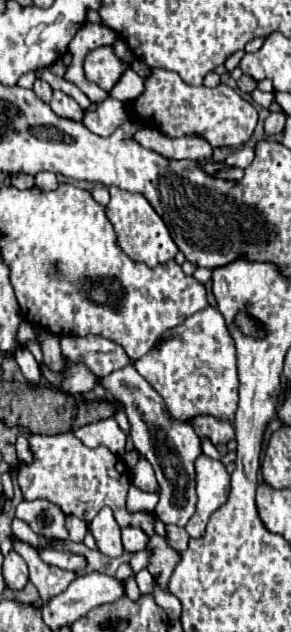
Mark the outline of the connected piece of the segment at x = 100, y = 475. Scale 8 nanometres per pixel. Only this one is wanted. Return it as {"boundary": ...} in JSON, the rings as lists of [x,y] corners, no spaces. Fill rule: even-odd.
{"boundary":[[[67,432],[55,436],[33,434],[29,438],[29,448],[33,454],[33,462],[21,464],[17,472],[17,482],[23,492],[23,500],[45,498],[59,506],[67,516],[77,516],[87,524],[103,506],[109,506],[119,526],[139,526],[141,530],[147,530],[149,536],[153,536],[155,516],[151,512],[127,514],[125,496],[129,490],[129,470],[125,462],[113,452],[109,452],[105,446],[87,448],[73,432]]]}

